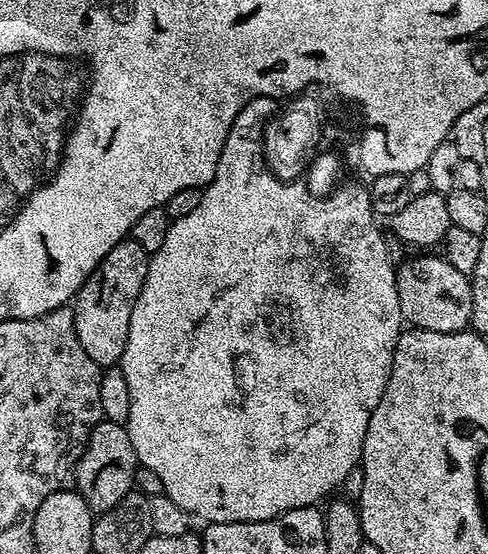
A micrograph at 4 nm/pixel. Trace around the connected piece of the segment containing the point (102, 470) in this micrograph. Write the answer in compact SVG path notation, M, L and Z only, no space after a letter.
M101 420L93 428L79 463L75 465L73 475L74 489L87 501L89 508L96 515L105 513L113 504L117 504L127 494L132 493L137 459L129 432L122 422Z

